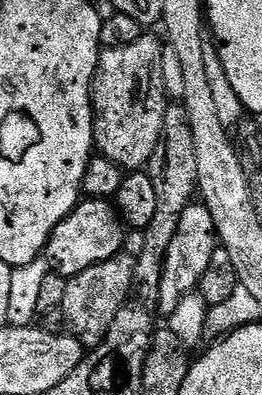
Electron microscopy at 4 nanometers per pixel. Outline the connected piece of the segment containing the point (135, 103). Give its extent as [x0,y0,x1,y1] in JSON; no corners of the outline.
[93,34,169,170]

